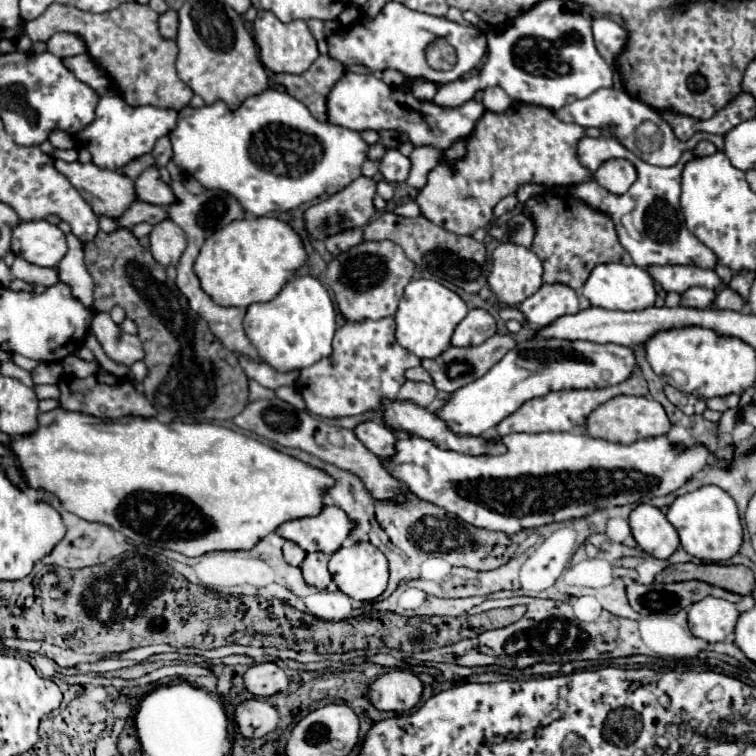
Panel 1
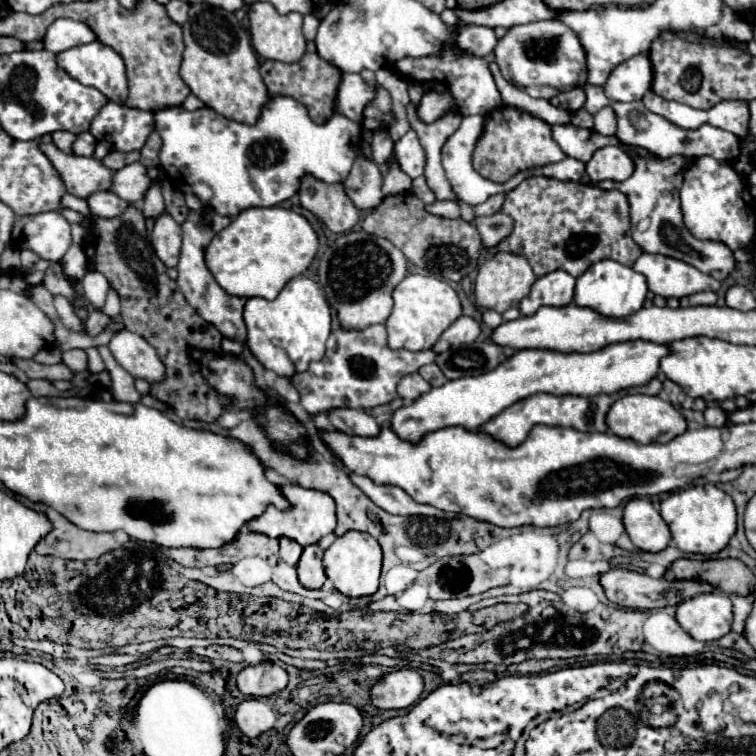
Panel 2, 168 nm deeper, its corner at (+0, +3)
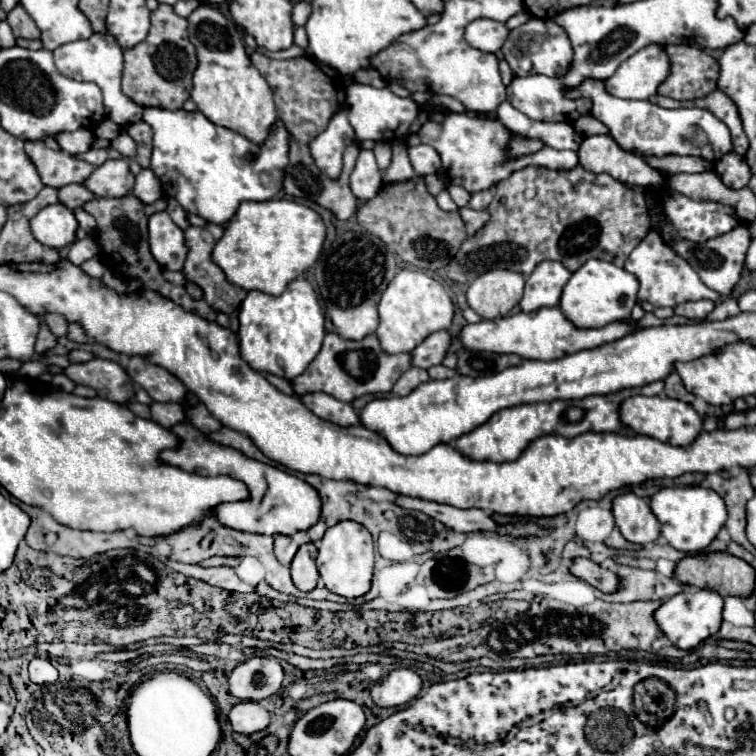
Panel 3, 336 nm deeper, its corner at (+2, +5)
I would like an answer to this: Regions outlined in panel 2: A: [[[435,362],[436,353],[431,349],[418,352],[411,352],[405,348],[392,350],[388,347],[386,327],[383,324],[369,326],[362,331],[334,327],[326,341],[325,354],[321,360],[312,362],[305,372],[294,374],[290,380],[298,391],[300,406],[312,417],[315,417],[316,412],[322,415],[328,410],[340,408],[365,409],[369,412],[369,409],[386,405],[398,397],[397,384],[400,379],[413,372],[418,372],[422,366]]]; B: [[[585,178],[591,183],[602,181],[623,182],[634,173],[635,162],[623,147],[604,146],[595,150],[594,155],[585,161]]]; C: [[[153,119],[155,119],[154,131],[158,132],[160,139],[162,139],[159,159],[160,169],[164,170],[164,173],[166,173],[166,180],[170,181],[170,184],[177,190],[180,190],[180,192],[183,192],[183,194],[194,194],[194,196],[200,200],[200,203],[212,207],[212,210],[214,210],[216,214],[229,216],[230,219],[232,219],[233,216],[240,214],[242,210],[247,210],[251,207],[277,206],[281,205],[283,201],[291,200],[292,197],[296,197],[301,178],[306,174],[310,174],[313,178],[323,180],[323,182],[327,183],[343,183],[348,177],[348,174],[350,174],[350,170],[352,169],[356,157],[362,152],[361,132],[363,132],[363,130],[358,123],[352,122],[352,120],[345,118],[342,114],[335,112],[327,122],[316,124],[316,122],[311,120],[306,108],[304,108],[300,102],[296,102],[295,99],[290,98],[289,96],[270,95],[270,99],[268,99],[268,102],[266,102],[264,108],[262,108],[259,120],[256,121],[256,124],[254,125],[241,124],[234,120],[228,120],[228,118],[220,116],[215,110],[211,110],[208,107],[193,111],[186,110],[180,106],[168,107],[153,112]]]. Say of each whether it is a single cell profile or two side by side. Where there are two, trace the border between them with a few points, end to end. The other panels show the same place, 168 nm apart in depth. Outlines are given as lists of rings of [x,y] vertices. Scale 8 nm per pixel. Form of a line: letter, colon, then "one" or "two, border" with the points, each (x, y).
A: one
B: one
C: one

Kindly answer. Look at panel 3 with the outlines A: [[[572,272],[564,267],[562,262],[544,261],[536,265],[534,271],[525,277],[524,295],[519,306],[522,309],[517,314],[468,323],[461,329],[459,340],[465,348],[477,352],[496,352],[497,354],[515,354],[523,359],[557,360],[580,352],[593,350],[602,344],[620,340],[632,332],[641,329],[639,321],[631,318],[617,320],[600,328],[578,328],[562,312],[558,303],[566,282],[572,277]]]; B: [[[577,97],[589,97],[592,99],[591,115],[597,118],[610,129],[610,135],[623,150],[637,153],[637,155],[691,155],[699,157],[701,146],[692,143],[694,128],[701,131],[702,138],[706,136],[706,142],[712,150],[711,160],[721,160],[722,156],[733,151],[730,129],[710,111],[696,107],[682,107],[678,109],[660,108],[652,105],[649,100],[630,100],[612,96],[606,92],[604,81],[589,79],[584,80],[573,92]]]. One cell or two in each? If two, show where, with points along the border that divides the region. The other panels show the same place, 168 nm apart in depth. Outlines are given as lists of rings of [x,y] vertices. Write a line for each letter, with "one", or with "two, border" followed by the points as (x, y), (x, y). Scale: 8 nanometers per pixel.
A: two, border (557, 305), (538, 307), (531, 311), (521, 311)
B: one

